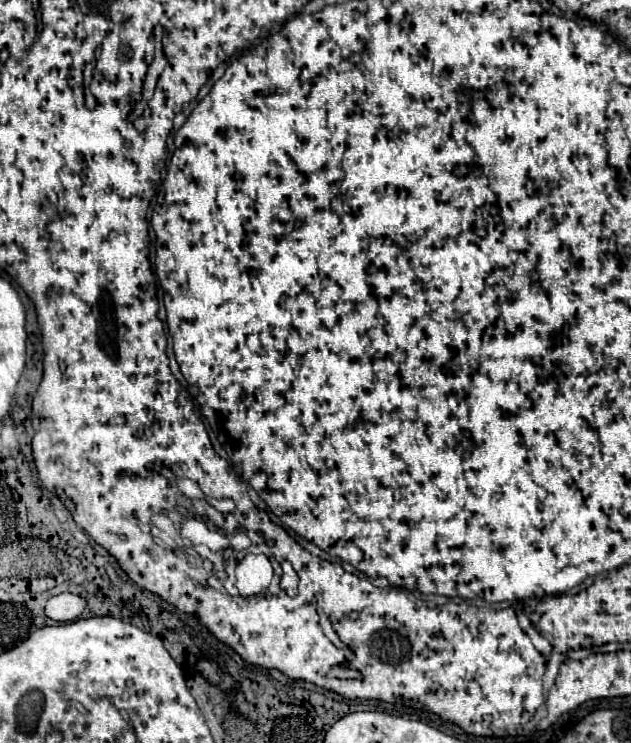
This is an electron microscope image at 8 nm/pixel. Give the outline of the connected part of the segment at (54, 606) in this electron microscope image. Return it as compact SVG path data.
M60 593L48 599L46 615L54 621L74 621L86 607L86 599L74 593Z

